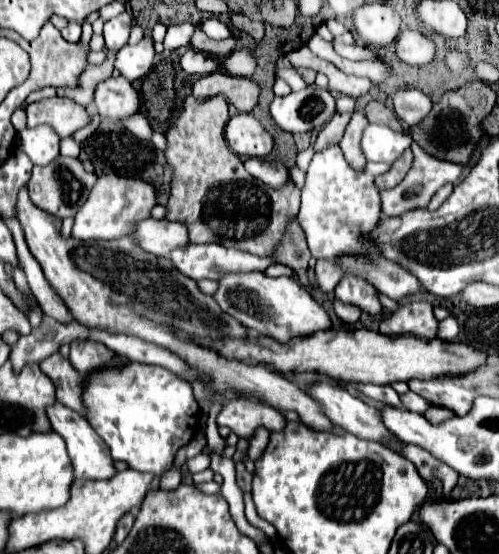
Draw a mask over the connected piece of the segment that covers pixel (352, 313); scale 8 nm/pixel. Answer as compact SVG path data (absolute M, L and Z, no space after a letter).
M334 298L334 312L338 314L338 318L342 318L344 322L350 322L350 324L358 322L358 318L360 318L360 310L358 310L356 306L342 304L342 302L336 300L336 298Z

